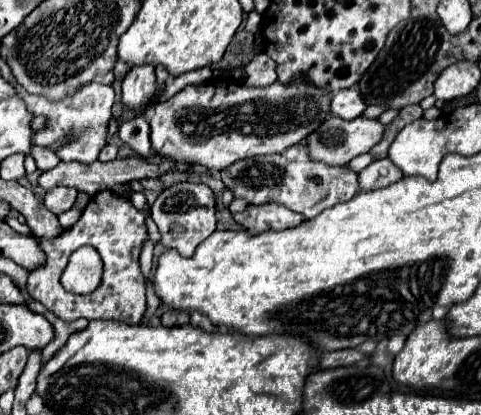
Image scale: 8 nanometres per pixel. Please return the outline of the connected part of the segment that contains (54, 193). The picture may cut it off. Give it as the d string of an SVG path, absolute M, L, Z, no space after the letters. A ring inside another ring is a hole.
M54 188L44 196L44 206L58 216L74 206L76 194L78 192L74 188Z

